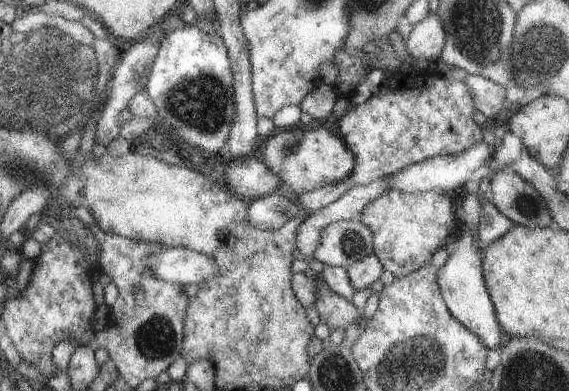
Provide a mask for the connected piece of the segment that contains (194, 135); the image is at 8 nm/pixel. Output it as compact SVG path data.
M187 24L165 34L165 38L161 38L157 56L151 62L141 91L155 106L154 118L165 128L169 126L171 130L175 130L177 136L191 148L199 148L209 156L223 148L231 130L235 106L233 106L233 72L229 66L227 48L217 33L202 32L199 28Z

